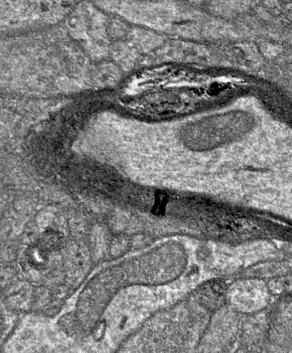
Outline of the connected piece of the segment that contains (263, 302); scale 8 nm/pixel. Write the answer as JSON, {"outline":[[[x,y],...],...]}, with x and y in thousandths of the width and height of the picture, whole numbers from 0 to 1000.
{"outline":[[[805,785],[777,802],[774,861],[832,895],[914,875],[935,844],[908,790]]]}

